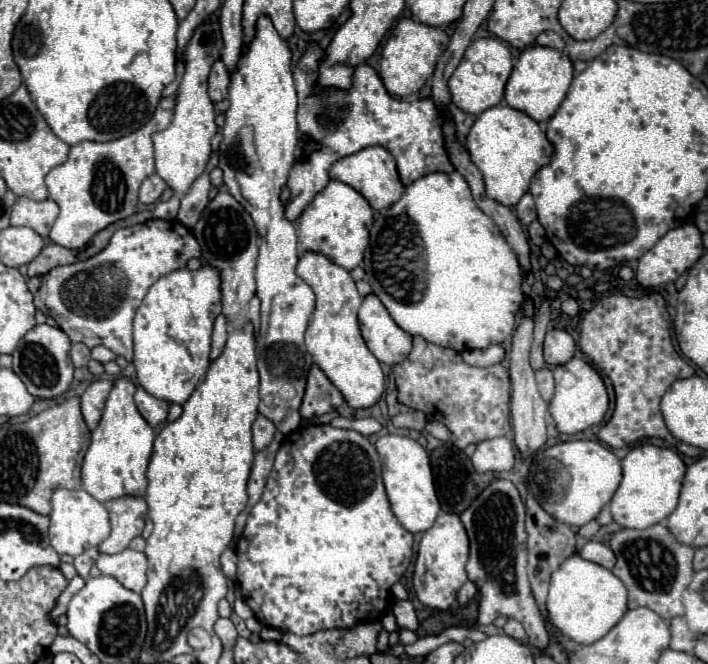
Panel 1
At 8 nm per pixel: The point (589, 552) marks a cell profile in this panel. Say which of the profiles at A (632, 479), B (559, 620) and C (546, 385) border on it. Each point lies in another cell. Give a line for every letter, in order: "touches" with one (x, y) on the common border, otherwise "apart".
A: apart
B: touches (593, 561)
C: apart

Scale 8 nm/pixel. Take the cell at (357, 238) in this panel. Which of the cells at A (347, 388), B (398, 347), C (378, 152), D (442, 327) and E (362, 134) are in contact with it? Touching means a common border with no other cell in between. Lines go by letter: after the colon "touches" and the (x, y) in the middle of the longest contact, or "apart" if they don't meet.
A: touches (328, 258)
B: apart
C: touches (357, 191)
D: touches (368, 238)
E: touches (311, 200)

